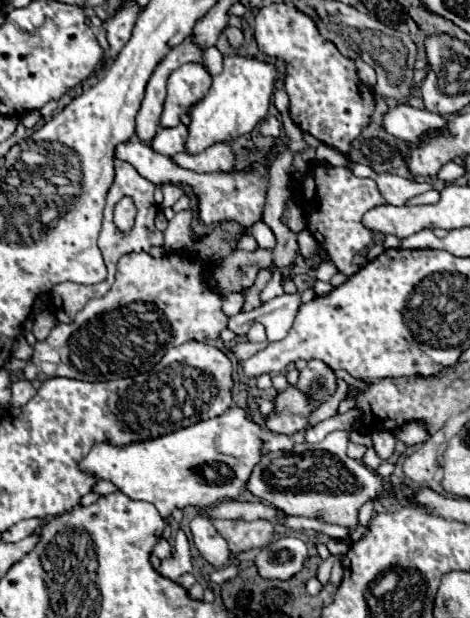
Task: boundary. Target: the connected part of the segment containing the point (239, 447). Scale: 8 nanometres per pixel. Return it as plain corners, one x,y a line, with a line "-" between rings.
231,407
219,417
199,421
153,441
127,447
95,445
81,461
81,469
93,473
97,479
115,483
131,499
153,503
161,517
169,517
173,509
187,505
205,509
227,499
237,499
261,459
261,433
263,427
249,419
245,409

